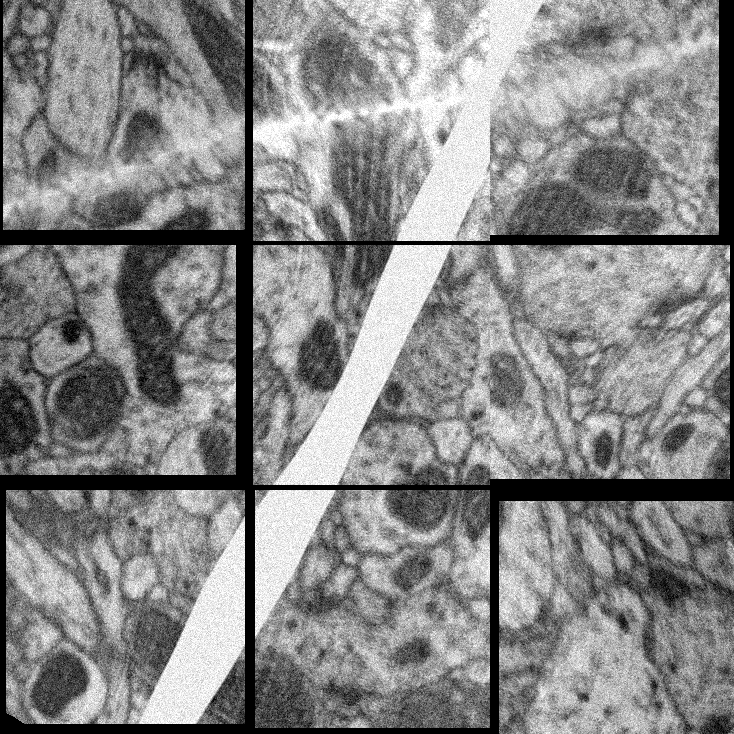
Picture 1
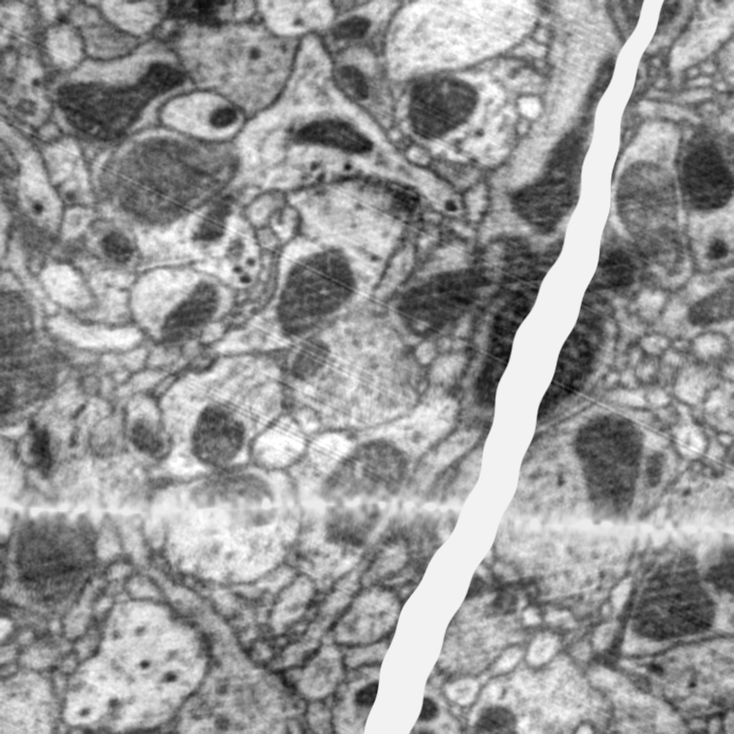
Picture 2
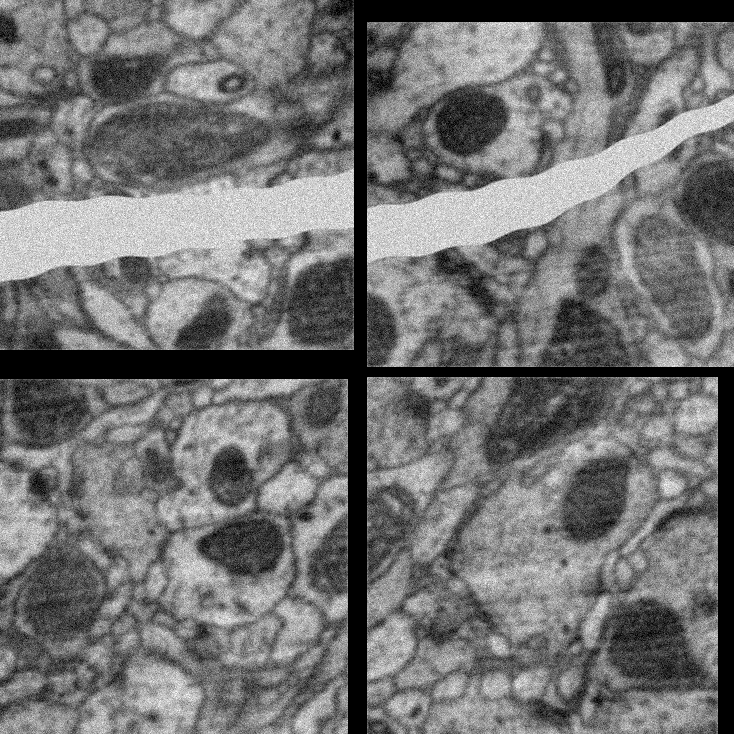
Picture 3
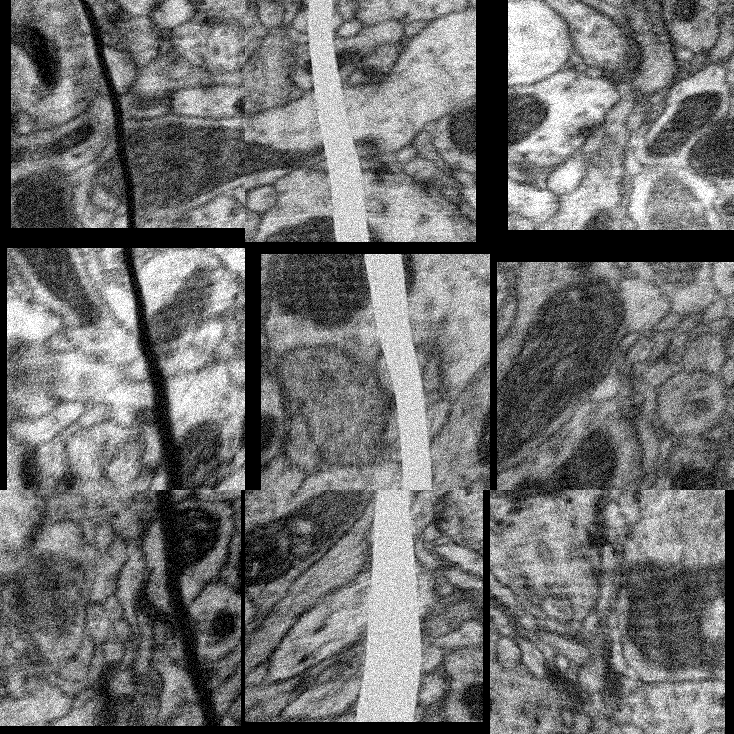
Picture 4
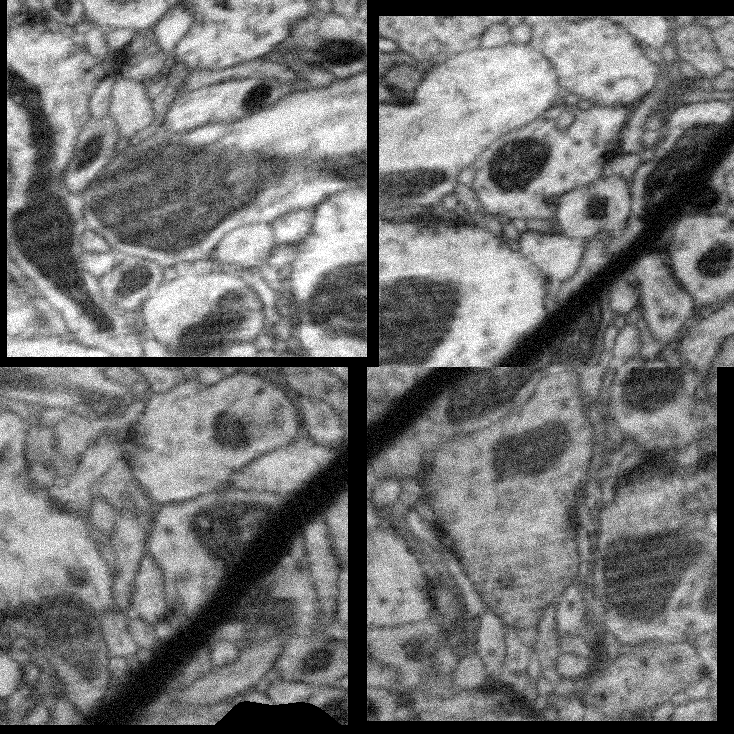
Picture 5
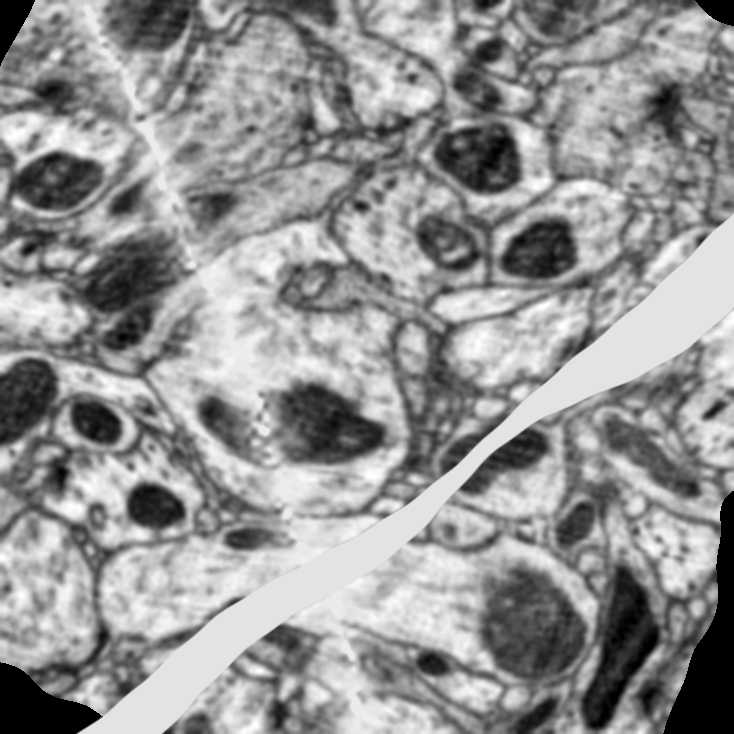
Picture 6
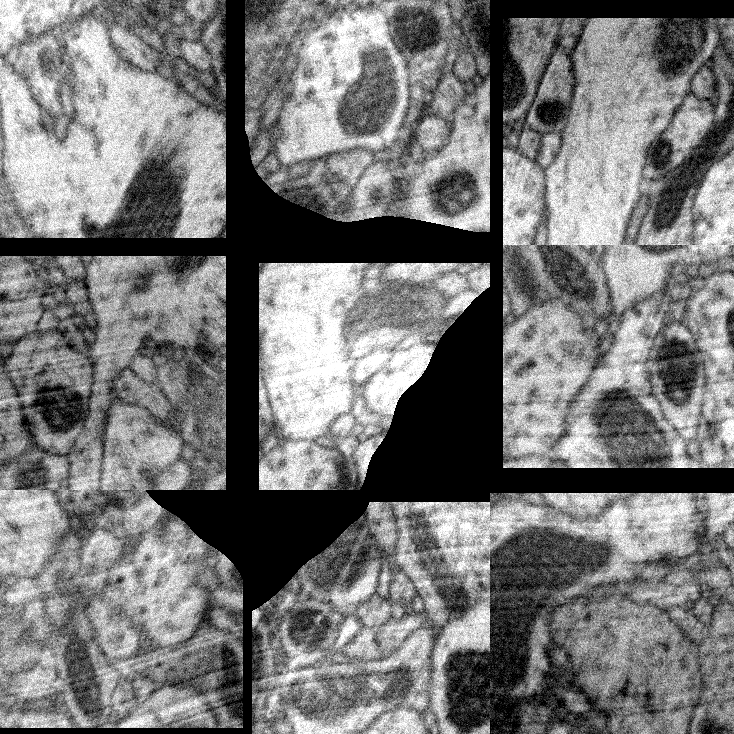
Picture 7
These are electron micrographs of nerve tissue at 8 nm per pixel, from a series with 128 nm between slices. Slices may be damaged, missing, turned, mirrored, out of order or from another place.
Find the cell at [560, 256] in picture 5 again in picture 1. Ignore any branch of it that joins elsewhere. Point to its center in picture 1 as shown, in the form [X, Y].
[142, 270]

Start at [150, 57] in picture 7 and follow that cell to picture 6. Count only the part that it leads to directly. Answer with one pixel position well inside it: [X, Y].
[412, 349]

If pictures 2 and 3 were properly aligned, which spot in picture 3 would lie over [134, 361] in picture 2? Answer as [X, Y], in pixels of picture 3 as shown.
[150, 403]

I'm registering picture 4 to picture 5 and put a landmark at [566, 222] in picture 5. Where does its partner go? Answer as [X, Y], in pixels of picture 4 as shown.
[557, 180]

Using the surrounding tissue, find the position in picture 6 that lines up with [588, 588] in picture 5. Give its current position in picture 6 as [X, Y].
[205, 13]

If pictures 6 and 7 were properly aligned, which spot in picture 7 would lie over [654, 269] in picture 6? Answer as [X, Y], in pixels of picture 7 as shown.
[116, 342]

